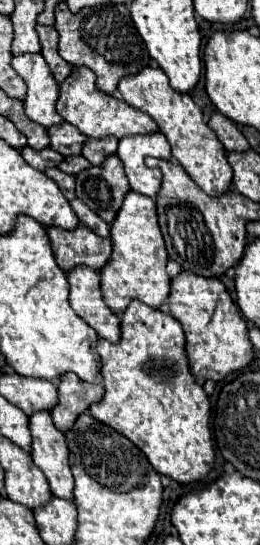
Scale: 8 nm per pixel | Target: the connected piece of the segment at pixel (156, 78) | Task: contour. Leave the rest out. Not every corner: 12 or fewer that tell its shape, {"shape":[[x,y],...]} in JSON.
{"shape":[[143,67],[117,91],[153,117],[173,157],[217,197],[231,187],[225,147],[191,95]]}

